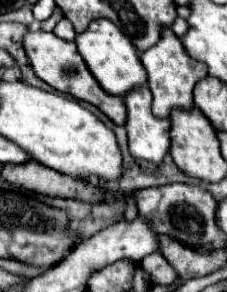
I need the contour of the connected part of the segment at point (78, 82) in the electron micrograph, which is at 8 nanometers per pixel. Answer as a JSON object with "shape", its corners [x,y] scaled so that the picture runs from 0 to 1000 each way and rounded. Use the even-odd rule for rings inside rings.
{"shape":[[[163,106],[163,113],[119,113],[101,127],[101,161],[110,161],[119,195],[137,209],[137,229],[145,229],[154,257],[172,271],[189,271],[198,284],[216,284],[233,305],[251,305],[269,318],[304,318],[330,339],[357,339],[357,346],[383,346],[383,353],[436,366],[515,428],[551,428],[551,414],[559,414],[559,373],[542,360],[542,339],[471,325],[454,305],[436,305],[436,284],[419,277],[419,264],[383,236],[366,195],[348,188],[339,154],[322,140],[278,140],[278,134],[242,127],[233,113]]]}

